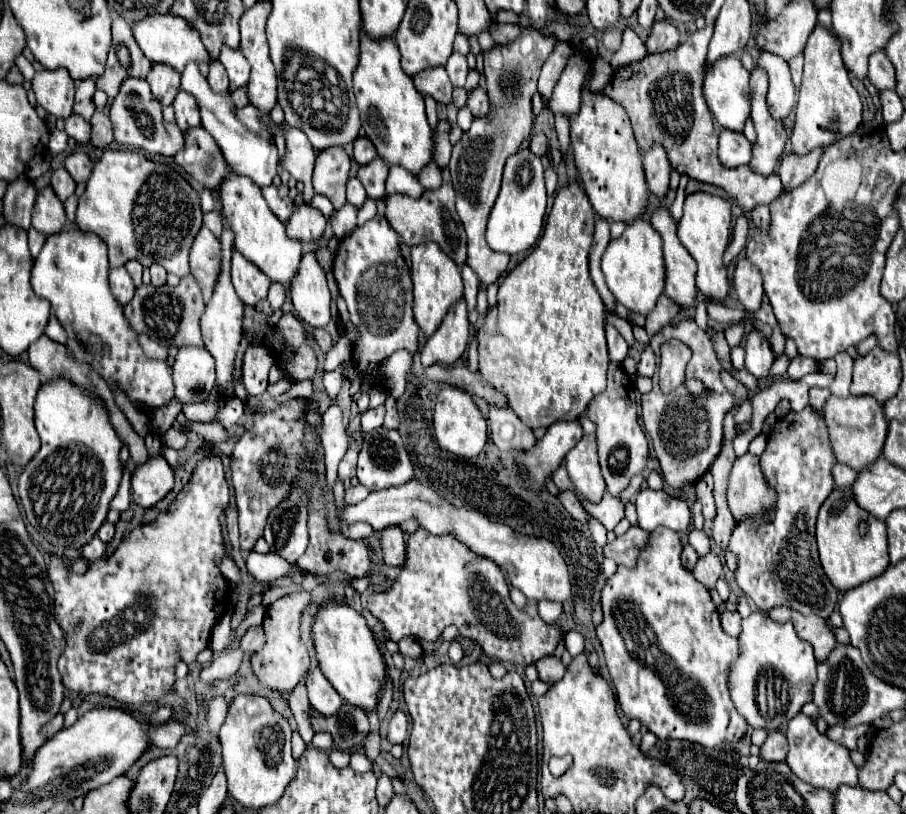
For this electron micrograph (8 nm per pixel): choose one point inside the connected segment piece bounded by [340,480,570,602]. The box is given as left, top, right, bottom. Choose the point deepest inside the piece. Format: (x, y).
(533, 565)

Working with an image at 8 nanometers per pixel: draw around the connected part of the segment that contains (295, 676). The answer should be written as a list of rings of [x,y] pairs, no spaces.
[[[308,592],[292,594],[288,598],[280,598],[272,602],[266,608],[264,622],[262,622],[264,636],[266,636],[264,648],[252,654],[252,670],[258,676],[258,680],[268,688],[278,690],[282,696],[288,696],[288,692],[298,686],[300,676],[306,674],[310,668],[310,656],[300,638],[300,618],[302,618],[302,612],[308,608],[308,604],[310,604]]]

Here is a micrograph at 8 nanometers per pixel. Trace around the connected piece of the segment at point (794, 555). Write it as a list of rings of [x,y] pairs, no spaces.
[[[812,406],[802,412],[788,412],[768,434],[760,466],[770,486],[778,492],[776,518],[758,528],[742,522],[734,528],[730,538],[730,548],[740,558],[734,578],[760,610],[788,606],[802,614],[816,614],[822,618],[828,618],[834,612],[840,592],[820,566],[814,538],[818,510],[834,490],[834,478],[830,474],[834,462],[836,458],[830,448],[824,418]]]

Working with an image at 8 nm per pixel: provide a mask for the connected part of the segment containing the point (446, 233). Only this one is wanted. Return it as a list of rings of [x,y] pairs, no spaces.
[[[448,170],[442,172],[442,186],[438,190],[430,190],[424,192],[422,198],[414,200],[410,196],[404,194],[395,194],[386,197],[386,220],[390,222],[390,226],[400,234],[402,242],[406,246],[418,246],[422,242],[436,242],[444,254],[448,254],[452,260],[456,260],[458,266],[466,264],[466,232],[462,226],[462,220],[456,212],[454,206],[454,188],[450,182],[450,174]]]

